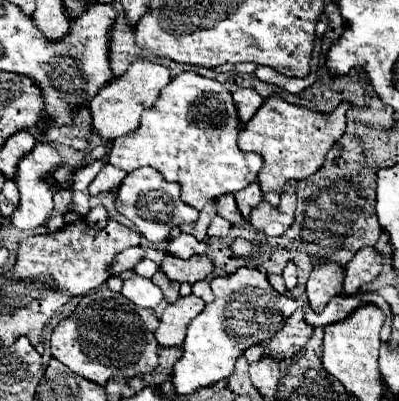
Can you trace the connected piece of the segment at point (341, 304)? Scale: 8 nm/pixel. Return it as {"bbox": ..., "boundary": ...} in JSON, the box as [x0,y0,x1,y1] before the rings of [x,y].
{"bbox":[306,291,364,327],"boundary":[[[358,291],[356,295],[338,295],[338,297],[334,297],[334,301],[330,301],[330,305],[326,305],[326,309],[322,313],[306,309],[306,323],[314,325],[314,327],[318,327],[318,325],[324,327],[338,319],[346,319],[348,313],[358,303],[362,303],[362,295],[364,295],[364,291]]]}

